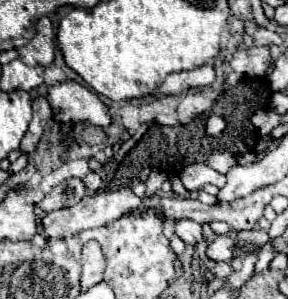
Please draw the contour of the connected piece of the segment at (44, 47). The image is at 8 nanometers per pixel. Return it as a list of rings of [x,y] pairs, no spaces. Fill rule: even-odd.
[[[42,17],[38,21],[38,33],[34,39],[30,39],[24,47],[18,49],[20,59],[34,67],[34,65],[42,65],[42,67],[50,67],[54,63],[54,29],[52,29],[52,21],[48,17]]]

